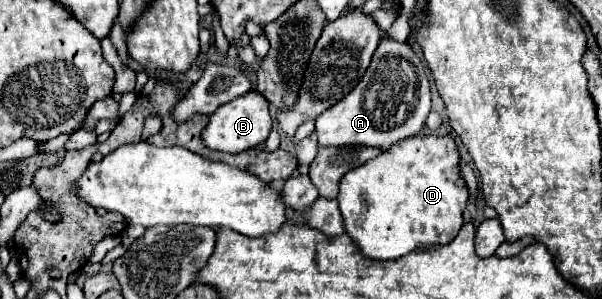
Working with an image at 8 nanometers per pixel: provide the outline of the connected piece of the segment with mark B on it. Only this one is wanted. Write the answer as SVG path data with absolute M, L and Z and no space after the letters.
M248 91L246 95L218 107L214 115L210 115L210 121L202 131L202 143L212 151L242 153L246 149L264 143L270 135L270 129L272 129L272 117L268 113L268 101L258 91Z

